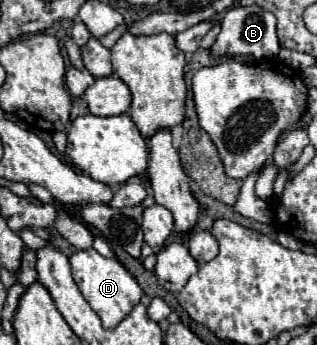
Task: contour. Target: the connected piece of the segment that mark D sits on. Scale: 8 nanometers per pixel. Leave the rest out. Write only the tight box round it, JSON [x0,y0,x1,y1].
[69,248,143,328]

